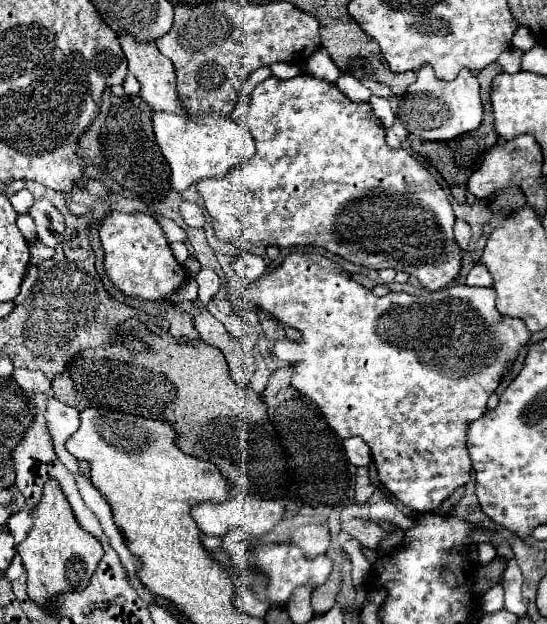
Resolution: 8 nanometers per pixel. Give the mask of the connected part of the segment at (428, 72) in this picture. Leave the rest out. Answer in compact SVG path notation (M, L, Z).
M423 66L417 72L417 80L407 88L399 100L397 120L423 140L451 140L459 134L477 130L483 120L483 104L479 96L479 82L471 70L461 70L459 76L451 82L435 78L431 66Z

